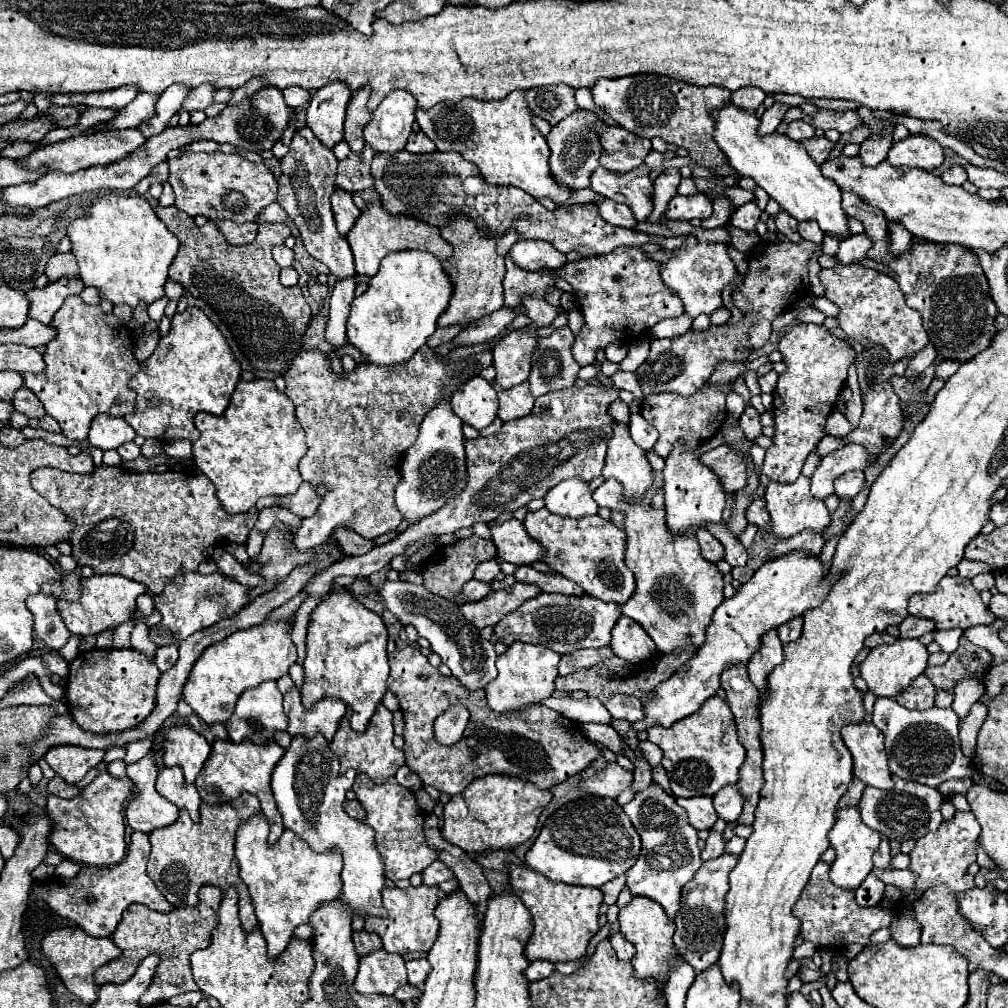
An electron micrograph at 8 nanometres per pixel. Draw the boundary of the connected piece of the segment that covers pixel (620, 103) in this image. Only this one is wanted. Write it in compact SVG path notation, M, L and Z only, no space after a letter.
M629 75L623 79L601 79L591 89L593 101L603 109L619 127L639 135L639 137L661 137L667 143L689 149L691 159L697 165L713 167L723 165L725 155L713 139L715 119L713 111L731 103L731 93L723 87L697 87L683 81L671 81L663 75Z

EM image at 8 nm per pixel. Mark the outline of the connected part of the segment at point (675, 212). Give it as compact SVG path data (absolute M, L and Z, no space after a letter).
M705 193L697 195L675 195L669 201L667 207L667 219L679 219L679 221L689 221L689 219L707 219L713 213L712 202Z

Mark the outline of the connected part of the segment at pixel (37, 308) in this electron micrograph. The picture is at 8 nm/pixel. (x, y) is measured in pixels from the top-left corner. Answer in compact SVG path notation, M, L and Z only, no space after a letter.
M61 279L57 283L49 283L43 289L33 289L27 293L27 301L29 301L29 317L37 319L41 323L51 323L55 313L59 311L59 307L63 305L63 301L69 295L79 295L83 289L83 281L81 279Z

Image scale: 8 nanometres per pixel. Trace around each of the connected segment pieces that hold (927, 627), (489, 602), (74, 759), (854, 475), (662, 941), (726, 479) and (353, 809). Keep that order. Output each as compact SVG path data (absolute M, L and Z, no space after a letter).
M907 617L901 625L899 625L899 639L917 639L929 631L933 631L935 625L929 619L917 619L917 617Z
M515 583L509 589L491 591L481 601L465 603L459 609L465 615L465 619L471 621L477 629L483 629L487 625L495 627L501 617L505 617L507 613L513 613L515 609L519 609L519 605L523 601L527 601L531 597L537 597L539 593L541 593L541 589L537 589L537 585Z
M59 745L51 747L45 753L45 761L51 765L51 769L63 777L67 783L75 785L79 783L89 769L97 767L103 761L105 751L99 749L85 749L77 745Z
M849 471L835 479L835 495L839 497L855 497L863 489L865 475L863 471Z
M633 897L621 911L619 911L619 925L621 933L627 941L631 941L637 949L633 957L633 969L637 977L653 977L659 981L659 987L663 987L665 975L667 975L667 965L677 957L677 951L673 949L673 933L675 933L675 923L665 915L659 903L651 901L649 897Z
M727 445L703 453L699 461L715 471L725 493L735 493L737 489L745 487L745 461L741 461L737 453L731 453Z
M357 799L345 801L343 803L343 809L345 809L345 813L349 813L349 817L353 817L357 821L363 821L365 819L365 811L363 811L363 807L361 807L361 803Z

